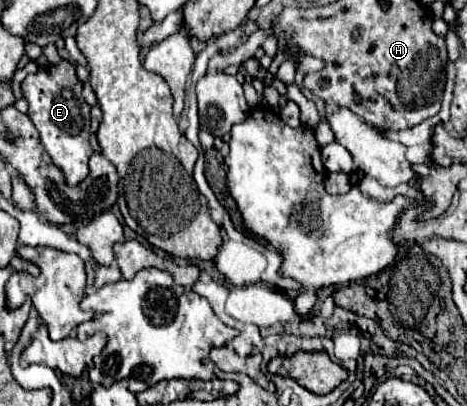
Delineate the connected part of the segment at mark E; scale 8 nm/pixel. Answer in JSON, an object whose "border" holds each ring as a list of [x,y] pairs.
{"border":[[[61,60],[57,66],[39,68],[35,74],[27,74],[21,82],[23,96],[29,100],[29,116],[39,130],[41,144],[51,156],[53,164],[63,170],[67,184],[75,186],[89,174],[89,156],[93,154],[89,144],[89,104],[81,94],[81,82],[75,76],[75,68],[69,60]]]}

